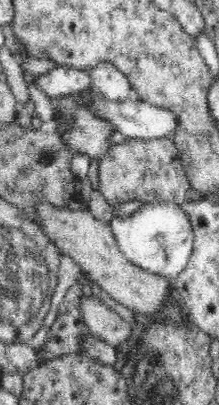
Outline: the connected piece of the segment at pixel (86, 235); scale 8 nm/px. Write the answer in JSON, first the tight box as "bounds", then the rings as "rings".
{"bounds":[30,200,173,316],"rings":[[[34,200],[30,208],[34,211],[34,218],[38,219],[38,226],[55,250],[68,255],[81,269],[84,268],[113,300],[140,315],[151,316],[159,312],[162,300],[166,300],[170,290],[173,290],[173,281],[131,263],[120,250],[110,225],[98,221],[90,211],[81,208],[72,212],[67,206],[54,206],[45,200]]]}

